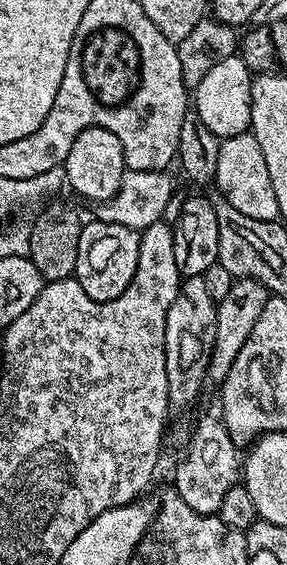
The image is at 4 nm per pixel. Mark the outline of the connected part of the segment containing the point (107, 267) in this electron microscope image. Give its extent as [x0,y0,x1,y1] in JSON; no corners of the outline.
[74,221,140,303]

